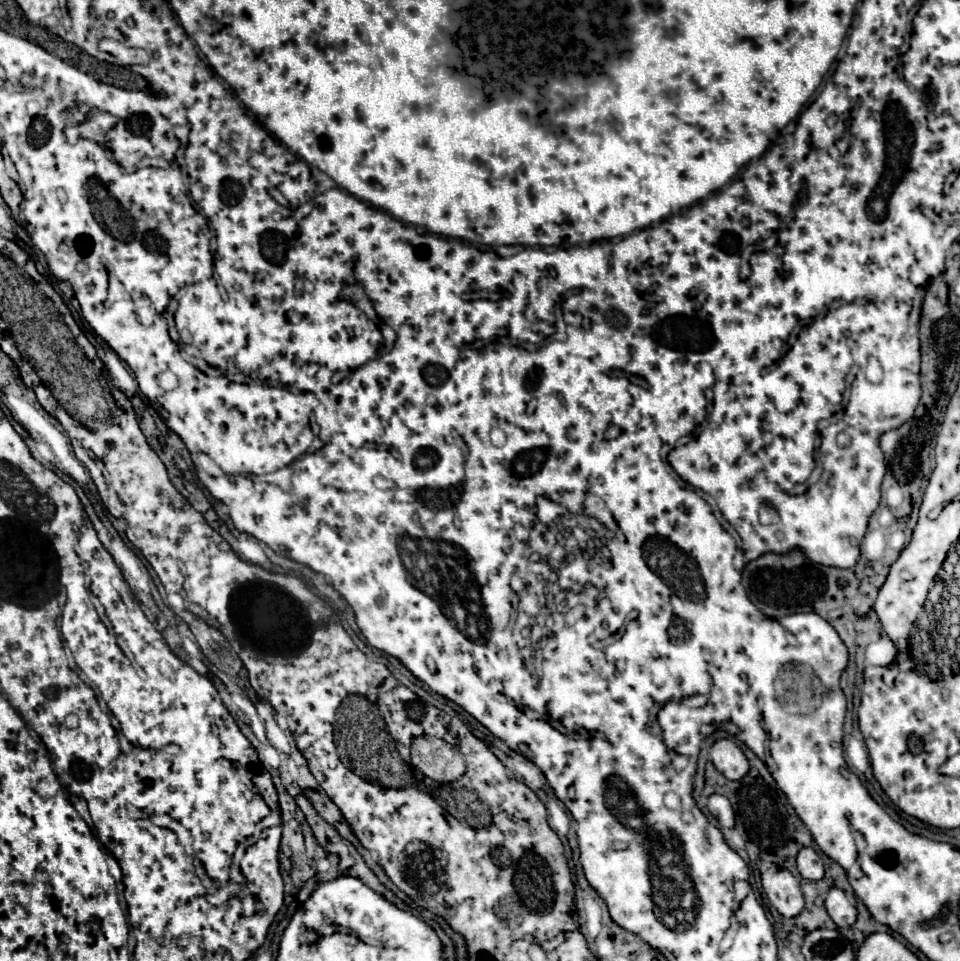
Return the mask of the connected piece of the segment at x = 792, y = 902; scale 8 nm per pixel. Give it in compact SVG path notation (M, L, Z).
M772 866L762 872L762 886L770 904L786 918L798 916L804 908L804 896L798 880L790 870Z

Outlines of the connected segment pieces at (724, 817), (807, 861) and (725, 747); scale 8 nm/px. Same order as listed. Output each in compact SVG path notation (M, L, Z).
M712 794L708 798L708 810L720 822L720 826L724 826L724 828L732 828L734 826L734 810L732 810L732 806L730 806L726 796Z
M802 848L798 852L798 872L806 880L820 880L824 876L822 858L816 854L814 848Z
M718 740L710 750L710 758L728 780L740 780L750 768L748 758L732 740Z

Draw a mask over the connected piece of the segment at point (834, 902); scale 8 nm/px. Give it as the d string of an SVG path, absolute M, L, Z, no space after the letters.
M832 888L826 896L826 910L838 928L848 928L856 922L856 906L848 900L848 896L840 888Z

